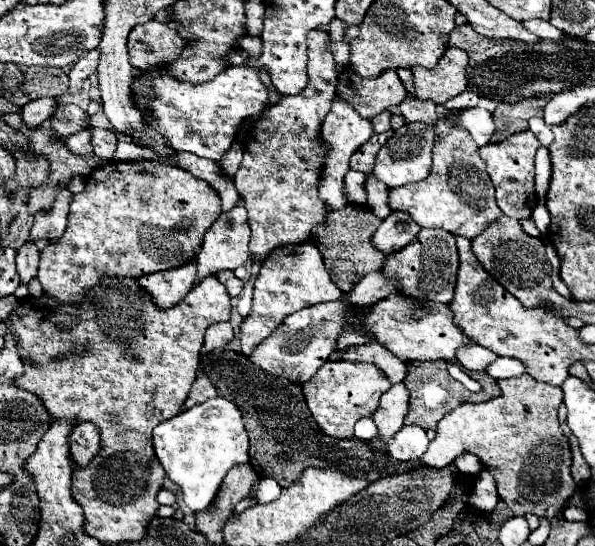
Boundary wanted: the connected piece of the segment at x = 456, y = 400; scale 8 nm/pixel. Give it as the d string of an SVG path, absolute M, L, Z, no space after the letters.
M436 360L436 362L406 362L408 374L404 378L404 386L410 392L410 410L404 418L404 424L418 424L424 430L436 430L436 424L456 406L464 404L464 402L486 402L490 398L496 398L500 394L500 388L496 384L496 380L492 376L488 376L486 372L466 372L470 374L470 378L478 380L482 384L480 392L468 392L458 380L454 380L448 374L448 366L452 362L444 362L444 360Z

